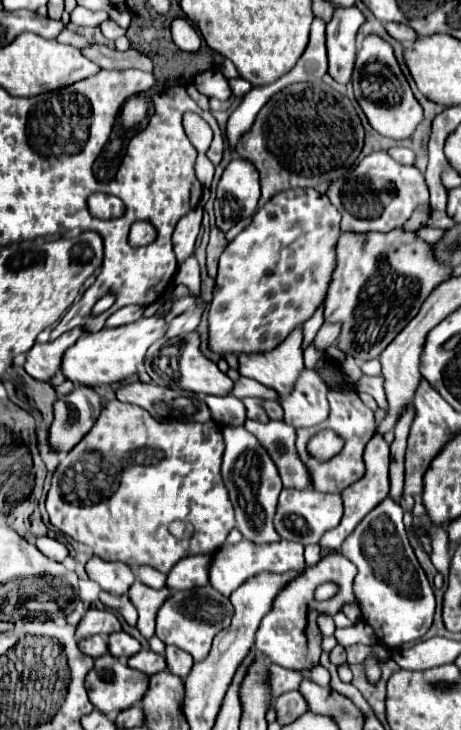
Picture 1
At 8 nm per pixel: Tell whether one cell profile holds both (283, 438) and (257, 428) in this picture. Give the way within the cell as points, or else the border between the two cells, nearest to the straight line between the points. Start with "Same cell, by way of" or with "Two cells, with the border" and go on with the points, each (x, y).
Same cell, by way of (272, 430)

